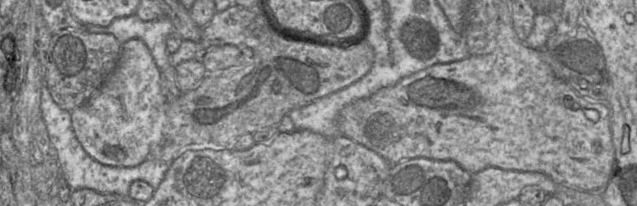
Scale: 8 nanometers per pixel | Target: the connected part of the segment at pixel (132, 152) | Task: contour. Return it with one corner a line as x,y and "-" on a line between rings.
131,39
121,47
121,56
115,70
102,86
82,106
71,112
74,133
86,153
107,166
135,167
149,158
154,122
165,111
166,99
161,90
161,70
150,50
140,39

